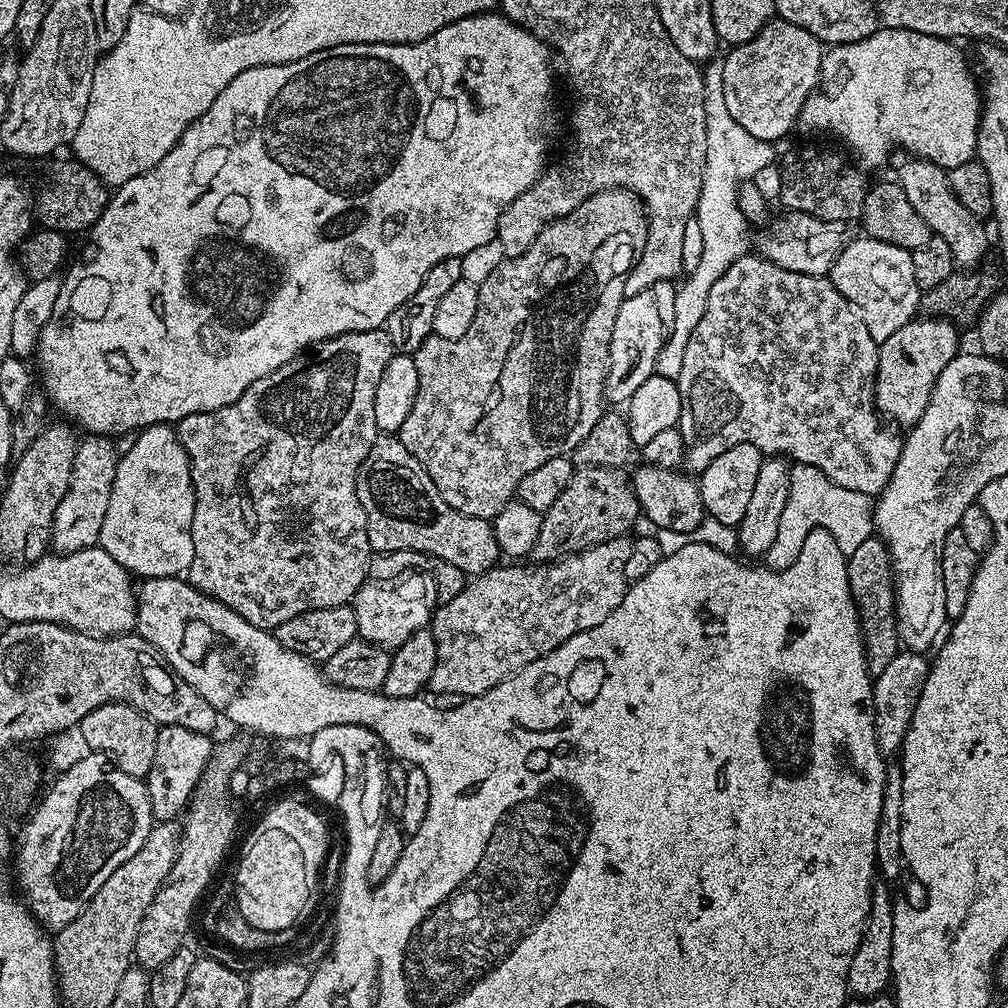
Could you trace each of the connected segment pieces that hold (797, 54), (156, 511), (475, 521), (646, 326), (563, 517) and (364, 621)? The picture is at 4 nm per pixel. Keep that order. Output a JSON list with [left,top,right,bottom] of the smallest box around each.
[[722,18,825,142],[99,424,196,578],[356,435,502,578],[604,280,677,406],[531,464,641,564],[354,570,429,650]]

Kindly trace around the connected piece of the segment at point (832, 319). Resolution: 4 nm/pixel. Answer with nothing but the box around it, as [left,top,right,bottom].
[676,254,901,498]

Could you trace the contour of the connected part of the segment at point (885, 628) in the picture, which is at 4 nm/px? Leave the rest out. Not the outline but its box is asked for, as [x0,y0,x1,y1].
[846,534,902,678]

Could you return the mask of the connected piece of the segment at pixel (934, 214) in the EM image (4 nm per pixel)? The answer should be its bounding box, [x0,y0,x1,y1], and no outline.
[895,158,990,270]

